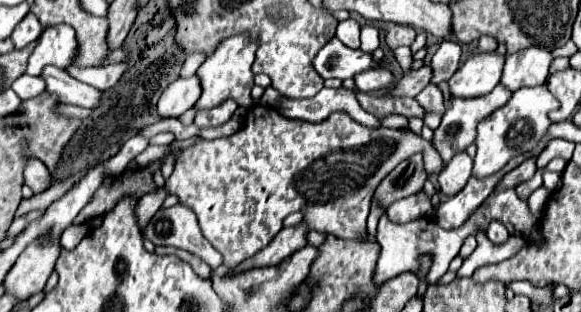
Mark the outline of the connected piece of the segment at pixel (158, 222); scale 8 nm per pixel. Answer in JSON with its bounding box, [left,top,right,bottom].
[146,203,222,269]

